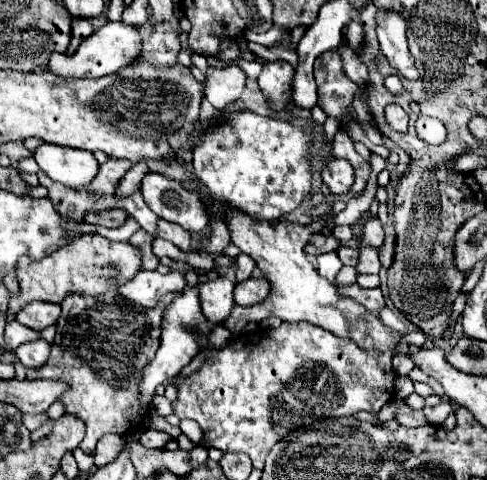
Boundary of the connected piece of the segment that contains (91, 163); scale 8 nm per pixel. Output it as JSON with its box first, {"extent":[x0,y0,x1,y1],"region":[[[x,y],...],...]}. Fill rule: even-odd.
{"extent":[33,142,99,188],"region":[[[43,142],[33,156],[39,168],[51,180],[71,188],[83,188],[91,184],[99,166],[89,150],[77,150],[77,148],[67,148],[67,146],[47,144],[47,142]]]}

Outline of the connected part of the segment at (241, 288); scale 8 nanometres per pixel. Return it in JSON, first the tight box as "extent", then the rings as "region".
{"extent":[235,278,271,306],"region":[[[249,278],[235,286],[235,302],[239,306],[255,306],[263,302],[271,292],[271,286],[265,278]]]}

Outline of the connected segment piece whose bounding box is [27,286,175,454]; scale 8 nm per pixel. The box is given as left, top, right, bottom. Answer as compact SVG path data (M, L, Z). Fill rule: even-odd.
M111 286L109 292L97 298L81 294L67 296L61 302L63 312L57 320L57 336L47 364L39 370L27 370L27 378L67 380L69 392L63 394L61 402L69 414L79 416L87 426L81 442L85 454L93 454L97 440L105 434L129 434L129 418L145 414L137 402L139 376L159 348L163 312L175 298L175 294L167 294L149 310L133 306L115 294L117 286Z

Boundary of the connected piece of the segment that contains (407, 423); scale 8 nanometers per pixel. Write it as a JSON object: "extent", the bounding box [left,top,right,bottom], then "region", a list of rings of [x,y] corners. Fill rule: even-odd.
{"extent":[395,400,429,428],"region":[[[403,400],[397,402],[397,412],[395,412],[395,420],[399,422],[399,426],[405,426],[405,428],[411,428],[411,426],[425,426],[429,424],[425,420],[425,414],[419,410],[411,410]]]}

